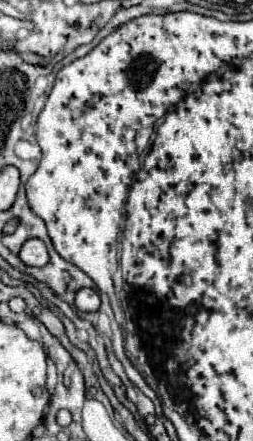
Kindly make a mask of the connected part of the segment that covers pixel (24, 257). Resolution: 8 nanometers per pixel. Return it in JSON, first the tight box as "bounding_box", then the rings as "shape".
{"bounding_box":[19,239,49,267],"shape":[[[29,239],[21,247],[19,259],[25,265],[31,265],[31,267],[45,267],[49,263],[49,253],[47,253],[47,247],[45,247],[45,243],[41,239]]]}

